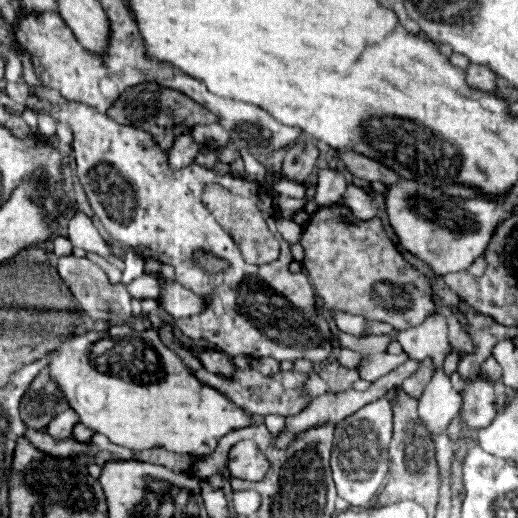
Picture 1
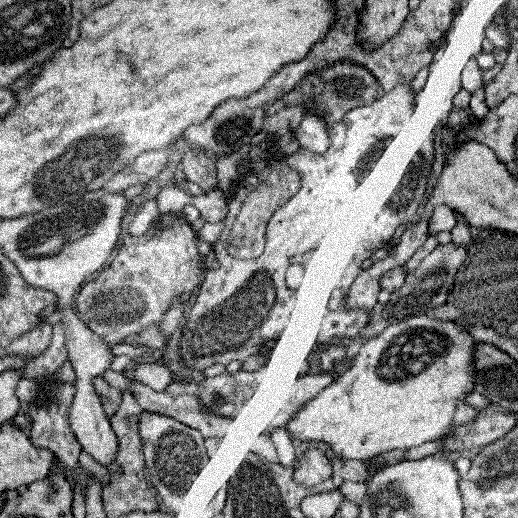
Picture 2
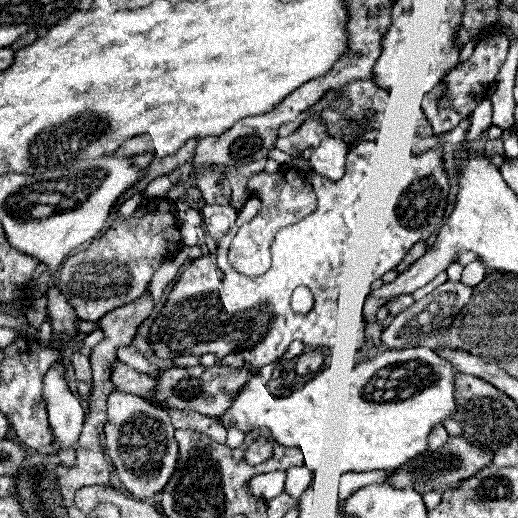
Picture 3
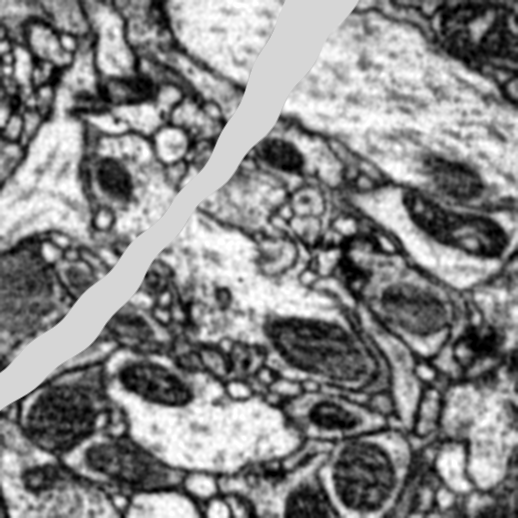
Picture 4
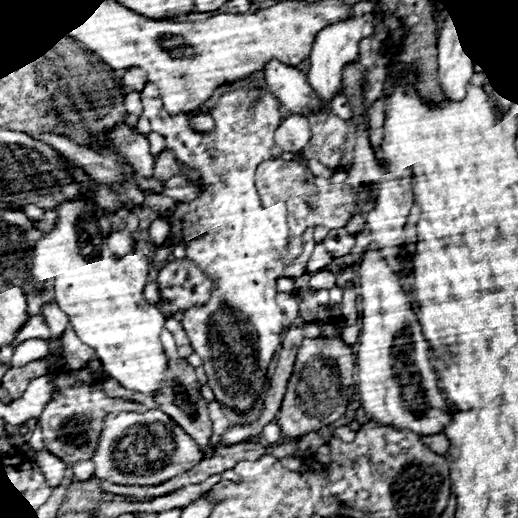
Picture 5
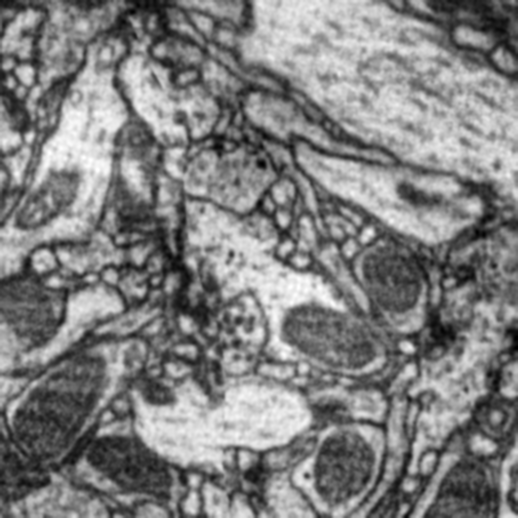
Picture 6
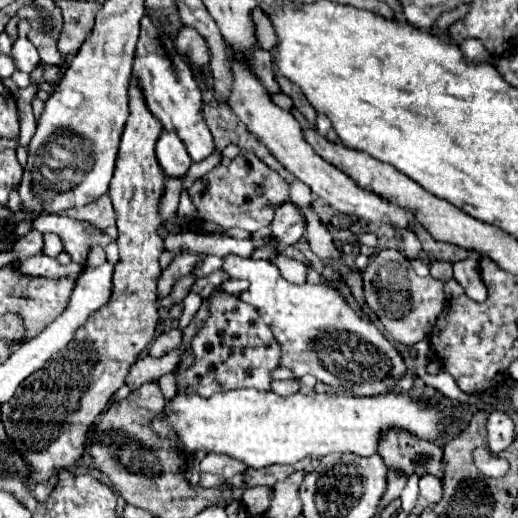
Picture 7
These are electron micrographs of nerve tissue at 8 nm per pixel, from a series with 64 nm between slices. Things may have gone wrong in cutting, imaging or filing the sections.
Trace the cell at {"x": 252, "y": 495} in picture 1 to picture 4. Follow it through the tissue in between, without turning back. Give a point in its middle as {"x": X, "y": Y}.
{"x": 241, "y": 510}

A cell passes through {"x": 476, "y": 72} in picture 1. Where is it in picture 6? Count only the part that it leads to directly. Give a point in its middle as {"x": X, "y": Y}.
{"x": 503, "y": 57}

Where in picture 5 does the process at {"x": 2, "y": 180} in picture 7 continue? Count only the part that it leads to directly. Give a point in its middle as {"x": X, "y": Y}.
{"x": 206, "y": 1}

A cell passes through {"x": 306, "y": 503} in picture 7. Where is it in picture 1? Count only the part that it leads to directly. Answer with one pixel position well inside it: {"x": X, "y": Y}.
{"x": 360, "y": 463}

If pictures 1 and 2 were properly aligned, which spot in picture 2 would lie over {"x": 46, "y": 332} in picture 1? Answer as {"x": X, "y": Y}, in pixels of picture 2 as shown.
{"x": 488, "y": 310}

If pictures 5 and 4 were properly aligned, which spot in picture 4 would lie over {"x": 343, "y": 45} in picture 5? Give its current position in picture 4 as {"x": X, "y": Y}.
{"x": 124, "y": 51}

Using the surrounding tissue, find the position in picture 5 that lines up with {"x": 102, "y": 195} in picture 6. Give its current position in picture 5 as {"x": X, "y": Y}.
{"x": 222, "y": 89}

